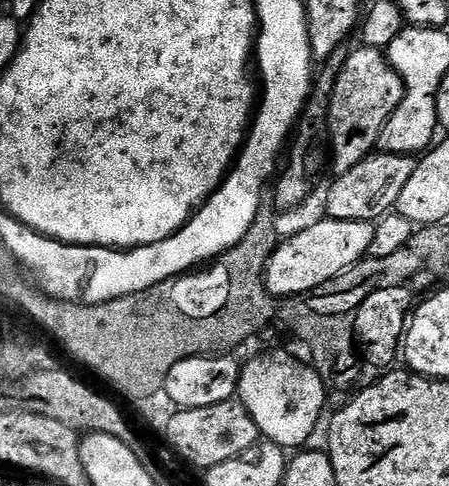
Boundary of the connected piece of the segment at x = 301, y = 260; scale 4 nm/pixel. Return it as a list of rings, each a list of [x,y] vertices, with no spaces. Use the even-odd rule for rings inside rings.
[[[322,220],[275,246],[275,254],[268,259],[263,275],[272,297],[286,299],[322,290],[326,281],[346,273],[367,257],[375,230],[372,222]]]

